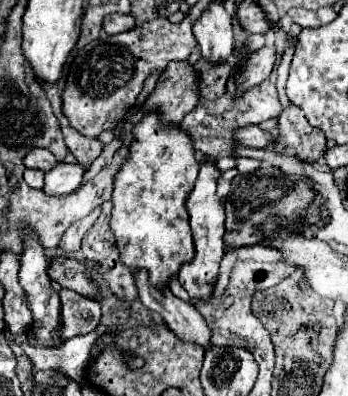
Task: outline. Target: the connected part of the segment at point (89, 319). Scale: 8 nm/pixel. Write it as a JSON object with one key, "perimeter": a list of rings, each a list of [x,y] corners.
{"perimeter":[[[61,289],[61,315],[63,315],[63,339],[91,333],[101,317],[101,307],[95,299],[83,297],[77,291]]]}

